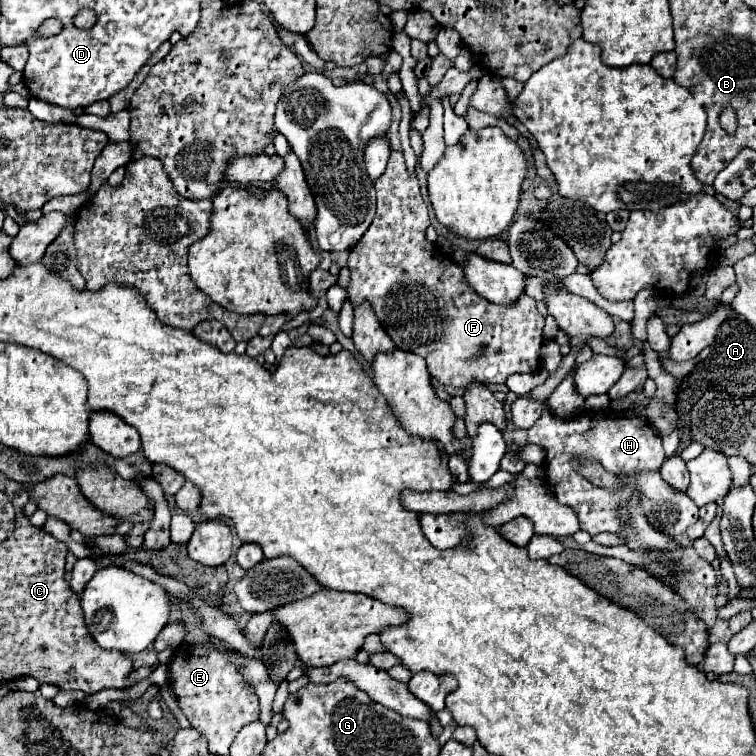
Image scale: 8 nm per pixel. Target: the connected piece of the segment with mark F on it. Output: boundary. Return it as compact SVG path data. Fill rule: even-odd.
M392 152L384 174L374 182L378 206L376 216L360 242L352 248L348 258L348 268L352 274L348 298L352 304L368 300L374 312L400 350L414 352L422 356L428 364L428 372L440 384L450 384L464 388L470 382L500 384L514 372L534 372L540 368L540 348L544 344L542 328L544 318L536 310L536 300L522 294L512 306L496 306L486 298L478 296L466 282L462 268L444 256L432 242L426 240L424 232L430 226L428 208L420 194L416 176L410 176L404 164L402 152Z

